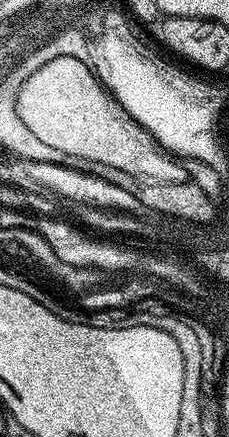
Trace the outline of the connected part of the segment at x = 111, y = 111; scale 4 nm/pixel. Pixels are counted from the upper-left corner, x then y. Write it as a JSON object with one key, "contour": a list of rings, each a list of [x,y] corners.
{"contour":[[[60,56],[34,72],[19,93],[19,108],[26,116],[26,121],[34,126],[35,133],[41,138],[47,138],[49,142],[90,157],[91,160],[114,165],[115,168],[122,169],[137,180],[174,183],[190,179],[190,173],[184,168],[187,166],[181,160],[173,159],[167,151],[156,152],[148,139],[144,138],[144,134],[135,125],[130,125],[130,117],[126,117],[122,109],[118,109],[109,101],[101,85],[90,85],[88,71],[80,68],[74,56]]]}

